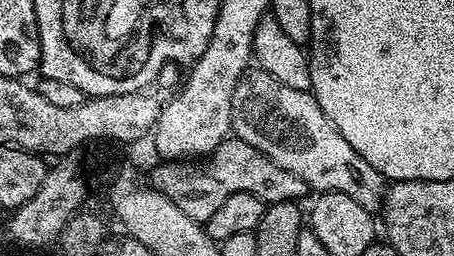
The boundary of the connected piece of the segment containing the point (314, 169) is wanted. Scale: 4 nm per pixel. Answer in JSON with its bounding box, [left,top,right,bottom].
[231,67,387,210]

